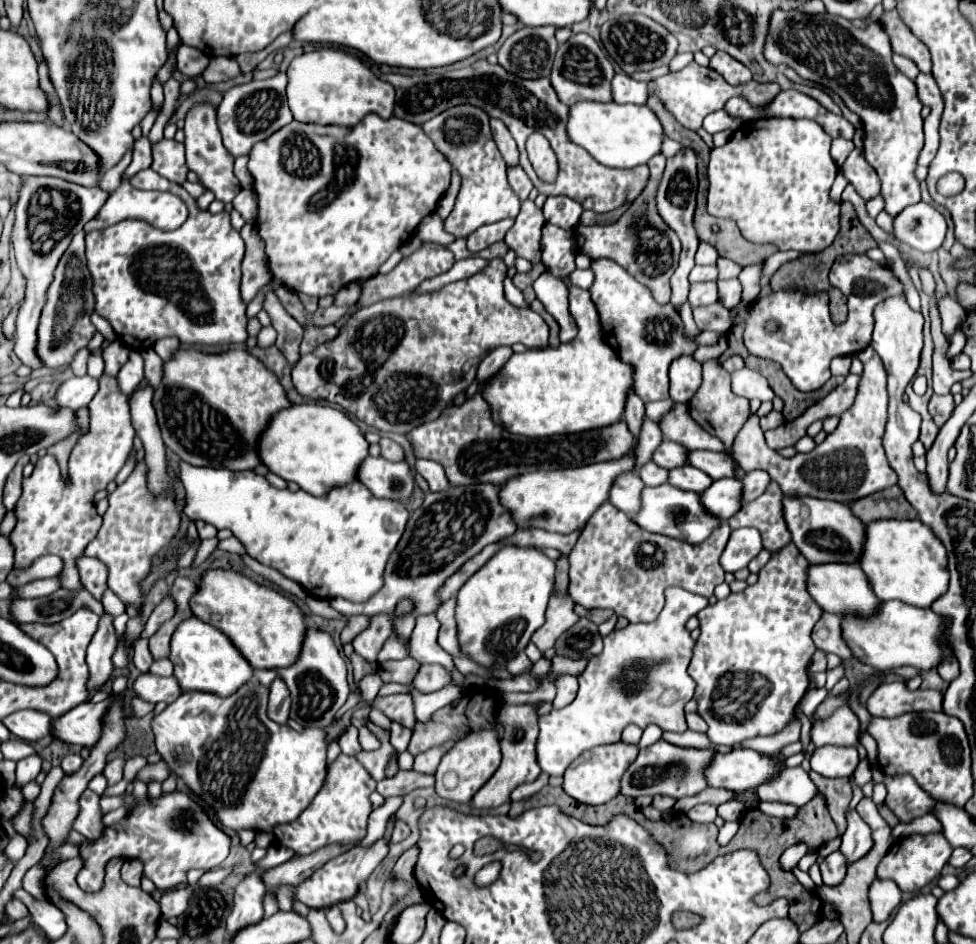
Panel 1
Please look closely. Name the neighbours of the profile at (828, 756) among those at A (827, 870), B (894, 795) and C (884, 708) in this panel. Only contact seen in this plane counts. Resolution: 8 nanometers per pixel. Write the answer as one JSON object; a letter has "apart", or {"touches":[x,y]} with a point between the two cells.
{"A":"apart","B":"apart","C":"apart"}

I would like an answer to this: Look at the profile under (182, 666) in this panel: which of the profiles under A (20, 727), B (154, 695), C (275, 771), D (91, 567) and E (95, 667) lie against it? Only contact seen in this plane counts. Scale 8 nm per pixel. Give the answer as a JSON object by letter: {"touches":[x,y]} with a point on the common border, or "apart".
{"A":"apart","B":{"touches":[177,683]},"C":{"touches":[216,693]},"D":"apart","E":"apart"}

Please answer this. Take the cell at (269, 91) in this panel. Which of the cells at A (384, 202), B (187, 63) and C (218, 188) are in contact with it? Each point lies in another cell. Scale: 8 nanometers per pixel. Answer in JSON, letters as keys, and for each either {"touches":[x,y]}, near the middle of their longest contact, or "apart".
{"A":{"touches":[269,136]},"B":"apart","C":{"touches":[221,135]}}

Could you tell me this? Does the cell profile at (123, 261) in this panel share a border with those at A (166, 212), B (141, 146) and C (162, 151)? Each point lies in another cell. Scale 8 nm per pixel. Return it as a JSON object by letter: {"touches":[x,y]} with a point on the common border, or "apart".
{"A":{"touches":[144,219]},"B":{"touches":[139,171]},"C":{"touches":[165,177]}}

